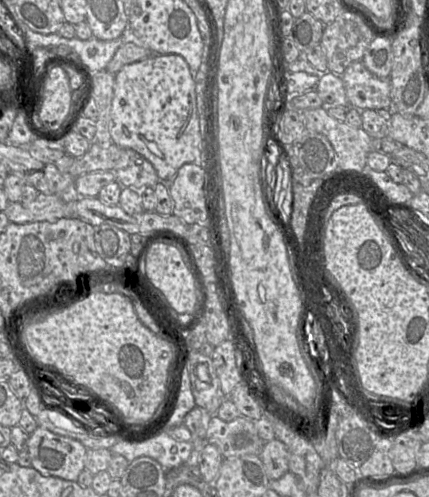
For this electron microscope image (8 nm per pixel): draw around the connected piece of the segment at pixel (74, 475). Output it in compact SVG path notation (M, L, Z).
M38 426L30 434L27 451L31 467L46 477L77 481L85 468L87 448L78 440Z

